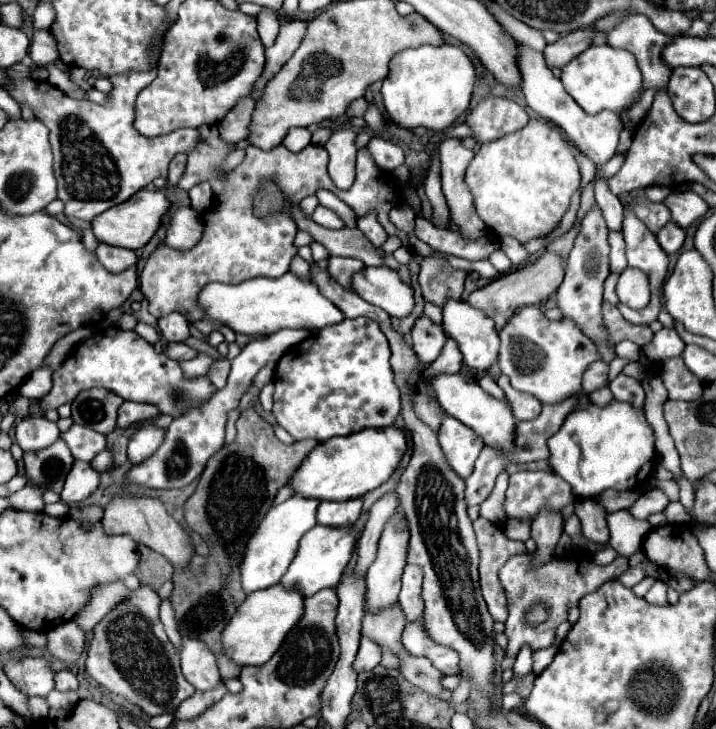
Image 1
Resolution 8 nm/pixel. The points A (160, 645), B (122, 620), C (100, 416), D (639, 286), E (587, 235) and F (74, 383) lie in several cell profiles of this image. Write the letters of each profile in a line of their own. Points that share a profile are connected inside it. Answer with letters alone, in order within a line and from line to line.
A B
C
D
E
F

